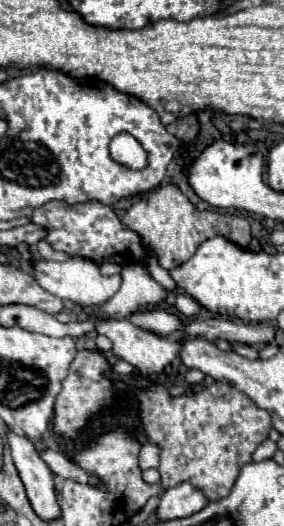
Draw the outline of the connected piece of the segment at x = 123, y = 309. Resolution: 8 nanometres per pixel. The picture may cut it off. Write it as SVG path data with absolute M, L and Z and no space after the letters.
M133 262L123 266L123 284L119 292L105 302L97 312L107 318L127 318L131 312L149 306L149 304L159 304L165 296L167 290L161 288L149 274L149 270L141 262Z

